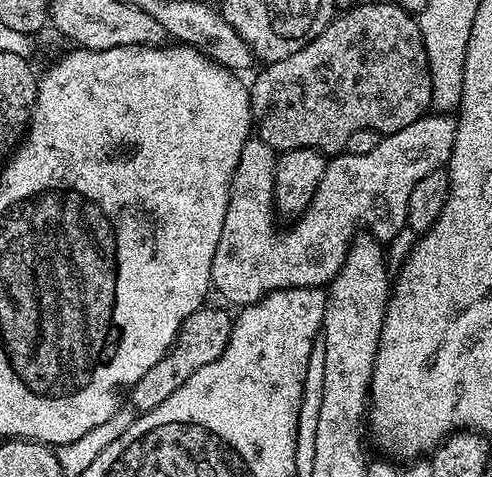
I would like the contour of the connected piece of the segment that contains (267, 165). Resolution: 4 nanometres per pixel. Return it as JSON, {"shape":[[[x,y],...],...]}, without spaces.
{"shape":[[[413,124],[412,126],[404,126],[404,130],[399,132],[391,132],[383,135],[379,139],[376,150],[372,150],[372,154],[356,154],[351,156],[349,154],[338,154],[327,163],[326,173],[320,182],[320,186],[316,190],[316,194],[312,198],[312,202],[306,208],[306,211],[301,216],[293,221],[294,224],[287,232],[281,232],[280,229],[274,225],[276,221],[276,213],[274,210],[274,162],[276,153],[273,148],[269,148],[264,141],[251,138],[247,140],[244,150],[240,154],[240,162],[236,162],[236,174],[232,178],[232,186],[230,187],[230,197],[228,198],[228,210],[224,214],[224,230],[220,230],[220,242],[216,246],[216,254],[212,258],[212,274],[210,275],[210,282],[215,293],[219,292],[226,300],[231,300],[237,306],[245,306],[248,304],[255,304],[257,300],[263,300],[269,292],[276,290],[284,290],[285,288],[321,288],[329,285],[330,281],[341,266],[346,261],[346,256],[349,253],[351,245],[355,237],[359,235],[361,224],[367,224],[369,235],[373,236],[379,242],[387,242],[393,236],[398,236],[404,232],[406,228],[406,211],[408,210],[408,196],[412,194],[412,186],[416,186],[416,182],[420,182],[420,178],[424,178],[426,174],[432,174],[438,170],[438,160],[442,160],[442,148],[438,148],[438,124]]]}

